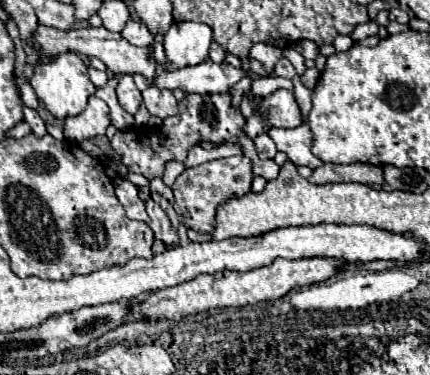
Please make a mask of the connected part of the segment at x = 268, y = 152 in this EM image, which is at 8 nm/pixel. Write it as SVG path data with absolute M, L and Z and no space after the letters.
M260 133L260 135L254 139L254 143L256 143L256 151L258 151L258 155L260 155L262 159L274 159L274 155L278 153L278 149L276 149L274 141L268 137L268 133Z

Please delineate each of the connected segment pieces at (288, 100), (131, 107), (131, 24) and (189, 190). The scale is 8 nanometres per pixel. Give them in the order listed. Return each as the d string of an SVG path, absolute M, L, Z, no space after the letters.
M276 89L264 99L264 109L268 111L268 121L274 127L298 127L302 125L302 113L294 99L294 93L286 89Z
M122 77L118 87L116 87L116 95L118 95L118 103L122 105L124 111L128 111L130 115L134 115L142 103L142 95L134 85L132 77Z
M134 19L126 23L126 27L122 29L122 37L136 47L148 47L154 41L152 33L148 33L148 27L142 21L134 21Z
M236 155L236 157L228 157L228 159L216 159L216 161L208 161L200 167L192 167L186 169L174 183L172 191L174 191L174 209L180 217L180 221L188 227L194 229L198 233L212 233L216 229L216 209L232 199L232 197L242 197L250 191L250 183L252 183L252 161L248 161L248 157L244 155Z

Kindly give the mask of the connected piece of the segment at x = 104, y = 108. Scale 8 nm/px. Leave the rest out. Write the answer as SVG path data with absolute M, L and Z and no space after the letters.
M92 95L88 99L86 109L80 115L64 119L64 137L74 143L80 143L84 139L104 135L108 125L110 125L108 105L102 99L98 99L96 95Z

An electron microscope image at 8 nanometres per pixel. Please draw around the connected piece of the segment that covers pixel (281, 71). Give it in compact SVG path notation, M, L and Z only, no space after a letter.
M282 57L282 59L276 63L276 69L274 69L274 73L276 73L278 77L288 77L288 79L292 79L292 77L296 75L296 71L294 71L292 63L290 63L286 57Z

